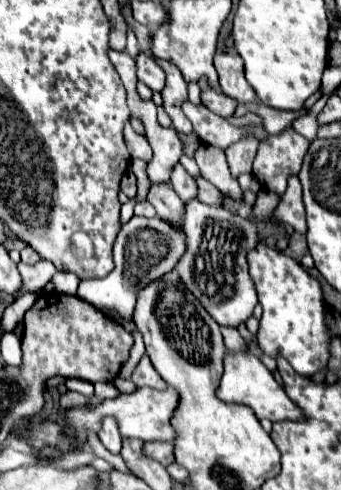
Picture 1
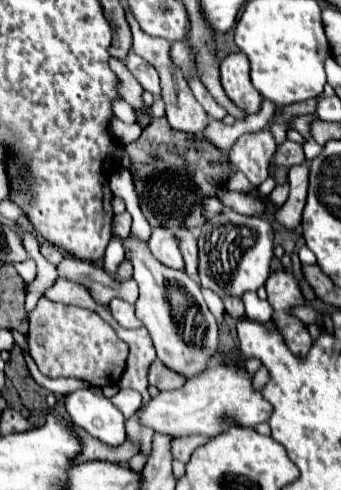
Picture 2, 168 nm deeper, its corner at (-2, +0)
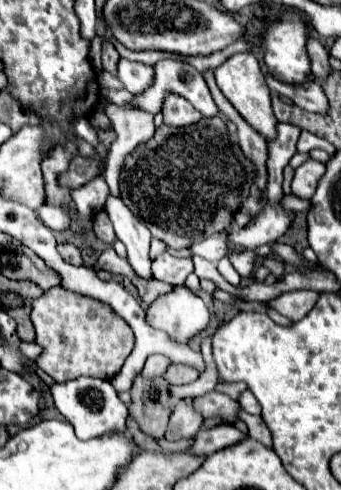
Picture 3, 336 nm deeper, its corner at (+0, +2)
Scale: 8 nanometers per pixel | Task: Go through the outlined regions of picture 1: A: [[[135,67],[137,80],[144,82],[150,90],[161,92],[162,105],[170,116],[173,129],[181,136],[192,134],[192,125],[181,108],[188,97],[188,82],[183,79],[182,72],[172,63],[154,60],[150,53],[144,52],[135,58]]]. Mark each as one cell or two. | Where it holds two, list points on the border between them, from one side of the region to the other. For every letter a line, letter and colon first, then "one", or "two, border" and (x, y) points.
A: two, border (157, 60), (157, 64), (165, 73), (164, 85), (161, 91)

